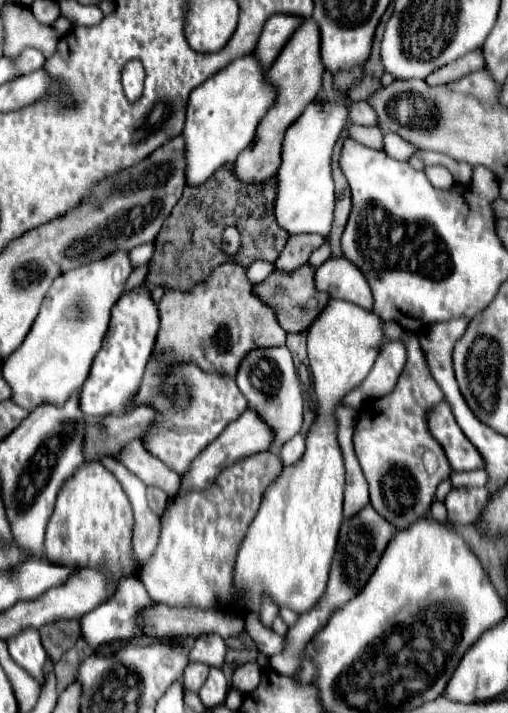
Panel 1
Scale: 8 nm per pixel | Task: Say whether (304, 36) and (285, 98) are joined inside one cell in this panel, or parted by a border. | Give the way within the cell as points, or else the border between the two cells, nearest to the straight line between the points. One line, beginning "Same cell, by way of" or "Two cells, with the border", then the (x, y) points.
Same cell, by way of (309, 51), (305, 77)

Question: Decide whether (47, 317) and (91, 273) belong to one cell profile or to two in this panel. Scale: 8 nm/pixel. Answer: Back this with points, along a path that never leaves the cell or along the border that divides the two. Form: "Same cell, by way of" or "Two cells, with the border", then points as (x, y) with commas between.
Same cell, by way of (73, 297)

